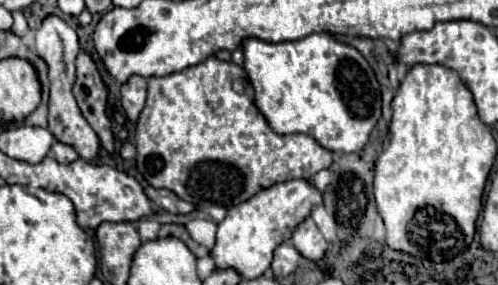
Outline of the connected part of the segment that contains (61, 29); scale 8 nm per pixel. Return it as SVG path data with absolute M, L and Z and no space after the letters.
M47 16L43 20L43 24L39 26L39 30L35 30L35 38L37 38L37 54L45 58L45 62L49 64L49 80L51 80L51 98L49 98L49 130L53 132L53 136L75 148L75 152L83 158L83 160L93 160L99 152L99 138L97 134L91 130L91 126L87 124L87 120L83 118L77 100L73 96L73 84L77 78L77 68L75 68L75 60L79 54L79 38L77 32L63 22L57 16Z

